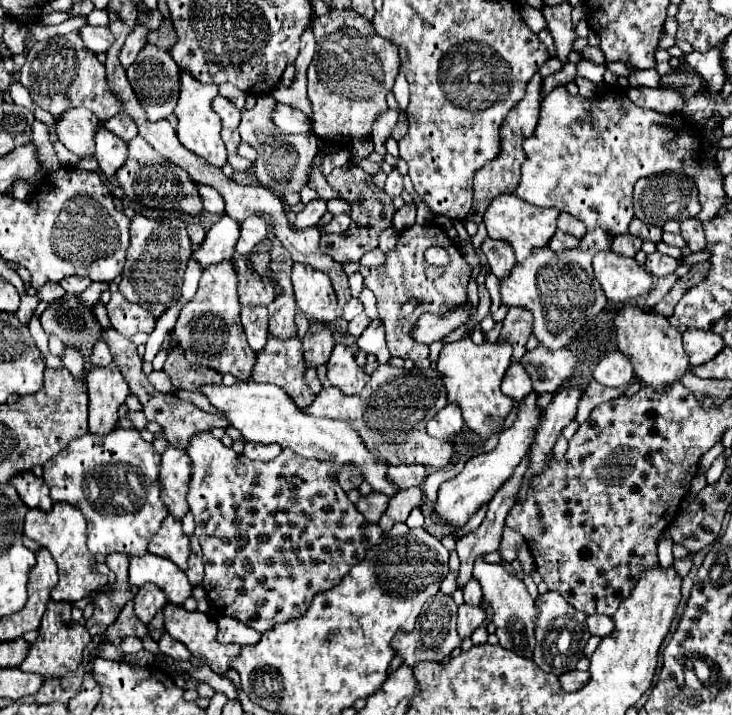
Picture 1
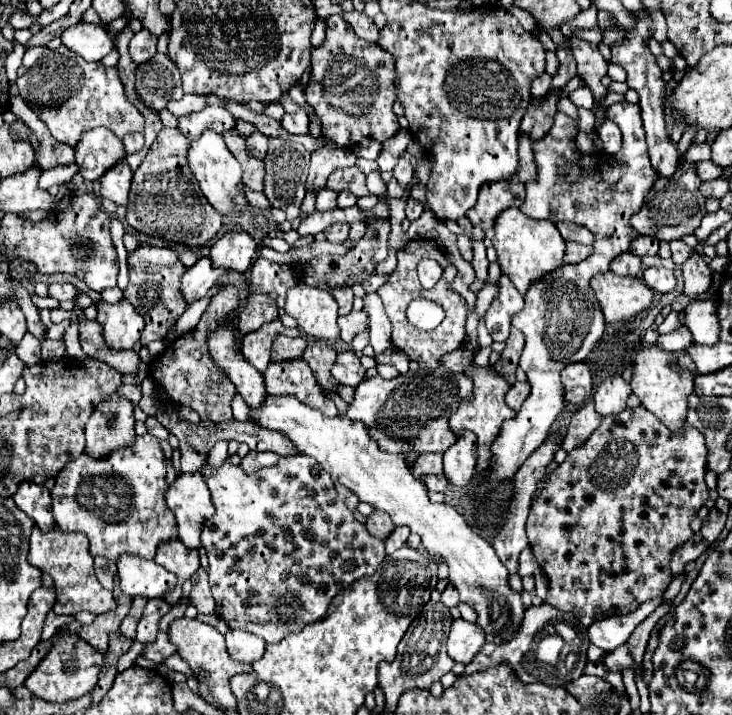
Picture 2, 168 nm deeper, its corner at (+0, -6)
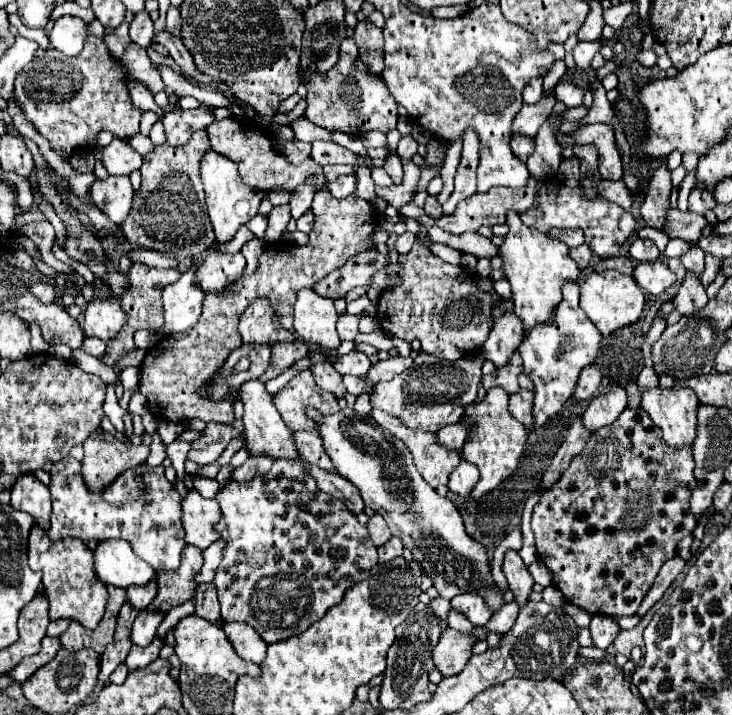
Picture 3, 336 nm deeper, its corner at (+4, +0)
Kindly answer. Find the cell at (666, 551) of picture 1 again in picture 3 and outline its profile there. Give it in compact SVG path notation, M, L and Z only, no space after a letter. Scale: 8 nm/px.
M594 615L592 623L590 623L590 633L592 633L592 641L596 647L608 649L612 645L612 641L616 639L616 635L620 633L620 625L616 623L614 617Z

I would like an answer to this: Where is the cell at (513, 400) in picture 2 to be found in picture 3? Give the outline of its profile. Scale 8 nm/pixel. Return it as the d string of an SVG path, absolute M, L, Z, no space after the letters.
M520 389L518 393L510 395L510 413L520 421L524 423L528 429L532 427L532 401L534 401L534 393L532 391L526 391L526 389Z

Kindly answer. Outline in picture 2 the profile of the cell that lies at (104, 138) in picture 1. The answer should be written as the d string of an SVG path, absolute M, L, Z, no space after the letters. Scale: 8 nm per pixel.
M126 161L122 165L116 165L110 169L110 173L104 173L100 179L102 185L102 197L114 201L116 205L126 205L128 193L130 193L130 181L132 181L132 171Z

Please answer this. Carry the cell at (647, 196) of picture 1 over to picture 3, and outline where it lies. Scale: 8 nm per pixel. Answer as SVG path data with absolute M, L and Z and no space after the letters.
M668 207L664 233L670 237L680 237L688 243L698 241L702 227L706 225L706 217L694 211L680 211L678 207Z

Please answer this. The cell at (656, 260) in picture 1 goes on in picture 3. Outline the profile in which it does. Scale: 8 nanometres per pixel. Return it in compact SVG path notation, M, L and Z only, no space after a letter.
M652 261L652 263L640 263L636 269L634 269L634 275L636 283L652 293L652 295L660 295L662 291L666 291L674 281L676 281L676 275L670 271L670 267L664 263L664 261Z

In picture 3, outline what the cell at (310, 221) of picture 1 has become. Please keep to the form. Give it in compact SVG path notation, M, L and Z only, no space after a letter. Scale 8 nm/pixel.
M342 175L338 177L336 181L332 183L326 183L326 191L332 195L332 197L348 197L354 193L354 187L356 187L356 177L354 175Z

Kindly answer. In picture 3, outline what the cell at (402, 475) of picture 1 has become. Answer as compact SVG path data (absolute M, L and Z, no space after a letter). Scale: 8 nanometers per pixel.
M458 421L458 423L442 429L442 431L436 433L436 435L438 435L436 441L438 441L440 445L452 447L452 449L460 451L460 449L462 449L462 443L464 443L464 437L466 437L466 431L462 431L462 421Z

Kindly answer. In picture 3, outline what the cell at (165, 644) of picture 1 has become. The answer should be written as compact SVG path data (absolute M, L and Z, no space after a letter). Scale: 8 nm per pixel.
M156 637L148 647L138 647L138 645L132 645L128 657L126 657L126 665L128 669L138 669L138 667L146 667L148 663L156 661L158 655L160 655L160 649L162 649L162 639Z

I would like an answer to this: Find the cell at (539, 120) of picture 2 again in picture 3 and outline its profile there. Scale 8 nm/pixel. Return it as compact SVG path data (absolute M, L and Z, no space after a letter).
M514 135L512 137L512 145L514 155L518 155L518 159L522 159L526 163L528 155L534 151L534 137L526 137L526 135Z

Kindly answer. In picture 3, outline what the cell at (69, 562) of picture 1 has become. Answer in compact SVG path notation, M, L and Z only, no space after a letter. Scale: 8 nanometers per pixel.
M38 525L30 531L28 541L28 563L32 569L42 571L44 593L50 603L50 619L72 619L82 623L88 629L94 629L106 611L108 591L94 571L94 553L88 545L76 537L68 537L62 541L52 541L44 529Z

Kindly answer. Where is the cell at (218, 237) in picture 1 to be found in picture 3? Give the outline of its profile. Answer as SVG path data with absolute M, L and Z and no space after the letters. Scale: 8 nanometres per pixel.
M190 267L182 277L162 291L164 333L182 333L198 321L204 293L196 283L196 269Z

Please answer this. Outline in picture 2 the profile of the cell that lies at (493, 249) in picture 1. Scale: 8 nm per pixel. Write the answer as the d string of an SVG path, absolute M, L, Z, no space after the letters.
M506 275L500 277L498 285L500 285L500 295L486 311L486 327L488 327L488 333L492 335L494 341L506 341L510 335L512 317L514 317L514 313L522 311L524 299L514 289L512 281Z

